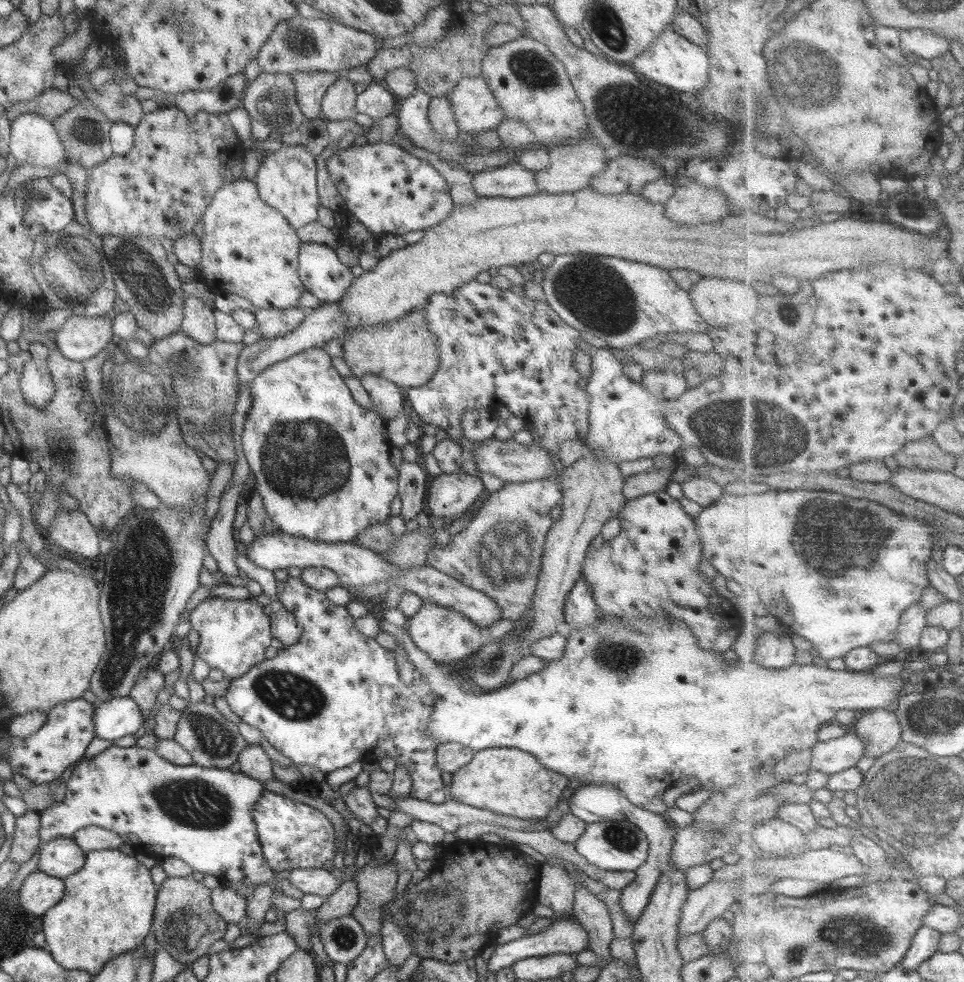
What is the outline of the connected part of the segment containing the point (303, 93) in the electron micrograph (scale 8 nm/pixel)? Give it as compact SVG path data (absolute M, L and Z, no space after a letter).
M296 71L291 75L295 97L302 115L308 120L319 118L321 100L329 86L336 82L344 72Z

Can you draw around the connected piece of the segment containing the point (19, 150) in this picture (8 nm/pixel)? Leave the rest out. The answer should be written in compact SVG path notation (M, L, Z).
M34 114L19 115L11 122L10 154L22 165L56 169L66 162L66 152L48 120Z

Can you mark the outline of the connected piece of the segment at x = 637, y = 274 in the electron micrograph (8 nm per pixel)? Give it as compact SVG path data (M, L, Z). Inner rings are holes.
M587 253L556 255L554 264L544 269L544 277L540 284L546 296L545 302L566 324L576 330L602 338L609 348L639 345L643 340L661 334L667 337L671 333L706 333L710 329L709 324L692 304L688 291L679 287L669 271L649 266L647 263L629 262L627 259Z

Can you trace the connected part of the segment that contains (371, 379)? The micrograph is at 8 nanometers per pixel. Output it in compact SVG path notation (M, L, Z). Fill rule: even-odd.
M365 374L360 380L363 388L371 395L371 403L377 406L379 415L386 423L403 412L404 398L397 384L375 374Z

